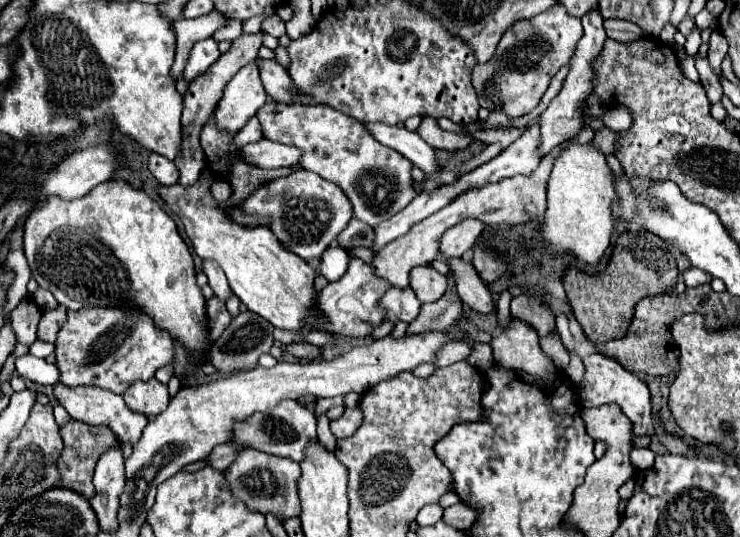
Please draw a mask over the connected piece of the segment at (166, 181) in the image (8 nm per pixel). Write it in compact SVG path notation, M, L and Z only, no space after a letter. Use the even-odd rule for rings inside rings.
M150 153L148 169L158 179L160 185L174 185L178 181L178 169L176 169L176 165L170 159L166 159L164 155Z

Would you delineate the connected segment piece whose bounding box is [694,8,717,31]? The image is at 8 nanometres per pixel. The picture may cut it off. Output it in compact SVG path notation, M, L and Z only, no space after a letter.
M704 8L698 15L696 15L695 25L701 30L704 31L707 28L712 27L716 24L716 18L710 14L710 12Z

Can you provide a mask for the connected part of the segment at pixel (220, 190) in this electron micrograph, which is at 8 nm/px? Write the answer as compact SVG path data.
M216 181L210 191L212 191L212 197L214 197L218 203L228 201L230 195L232 195L232 187L230 187L230 183L226 183L226 181Z

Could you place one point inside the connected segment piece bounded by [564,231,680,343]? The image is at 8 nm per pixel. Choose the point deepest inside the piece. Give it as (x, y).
(641, 265)

